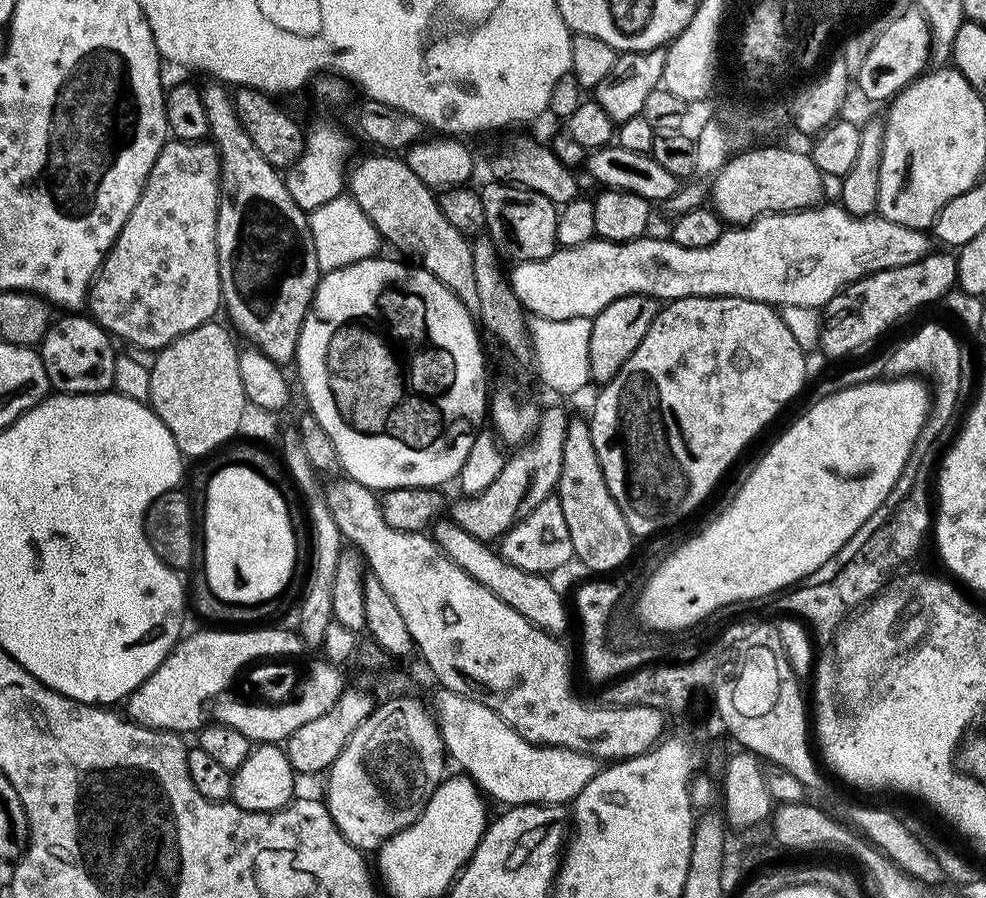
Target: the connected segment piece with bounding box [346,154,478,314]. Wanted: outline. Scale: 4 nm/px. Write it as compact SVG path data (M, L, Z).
M396 154L376 155L380 156L368 156L357 168L355 165L351 169L346 184L352 199L358 202L358 206L362 206L366 218L370 218L370 222L380 231L381 241L388 243L389 240L401 252L401 257L409 256L404 258L438 278L438 282L445 284L468 307L469 312L475 314L478 310L478 285L474 282L474 258L469 237L463 236L454 230L454 226L450 226L450 222L446 222L446 214L442 214L437 193L424 184L422 178L414 174L414 170L410 170L407 162L401 157L399 160Z

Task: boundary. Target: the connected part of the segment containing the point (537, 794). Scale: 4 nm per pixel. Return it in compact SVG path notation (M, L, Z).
M440 688L437 696L430 703L431 711L440 737L444 743L444 751L457 764L459 771L475 782L485 797L497 800L500 806L517 804L562 804L567 805L576 799L577 794L594 778L598 771L598 762L593 756L575 752L569 748L545 748L543 744L532 744L522 738L511 728L490 706L482 706L469 696L452 692L448 688Z

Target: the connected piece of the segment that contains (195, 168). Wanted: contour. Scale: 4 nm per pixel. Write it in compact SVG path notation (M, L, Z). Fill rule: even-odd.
M169 139L150 170L148 180L144 184L144 189L134 206L134 210L130 210L130 218L126 218L126 222L122 226L114 246L106 254L102 266L96 271L96 277L92 279L92 284L88 288L86 308L90 313L91 319L95 320L105 332L115 337L117 341L125 340L126 343L133 344L136 348L152 348L151 350L165 348L167 344L174 342L182 334L186 334L203 324L215 321L217 319L216 311L219 313L222 308L220 267L218 266L218 250L216 249L216 219L218 218L219 205L220 153L217 152L215 143Z

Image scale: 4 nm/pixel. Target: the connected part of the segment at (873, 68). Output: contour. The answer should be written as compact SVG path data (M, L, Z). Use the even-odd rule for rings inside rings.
M918 10L906 12L896 22L891 23L882 38L875 42L860 72L854 76L855 87L860 87L861 94L868 100L891 101L912 81L924 75L929 67L931 54L932 29L929 28L926 18Z

